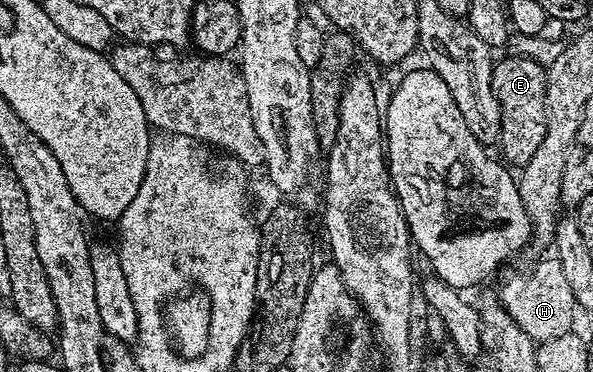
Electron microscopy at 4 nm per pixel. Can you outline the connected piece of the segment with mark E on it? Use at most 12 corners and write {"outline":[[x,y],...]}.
{"outline":[[545,64],[492,65],[499,154],[522,169],[546,137]]}

